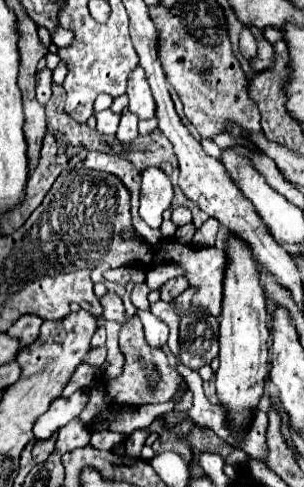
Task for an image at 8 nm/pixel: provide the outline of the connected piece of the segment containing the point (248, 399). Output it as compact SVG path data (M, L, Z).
M230 234L226 238L226 274L224 274L224 298L220 312L220 368L216 372L216 394L226 412L226 430L238 442L244 440L248 426L254 420L254 412L264 394L268 364L268 312L264 290L260 284L258 262L250 254L240 238Z

